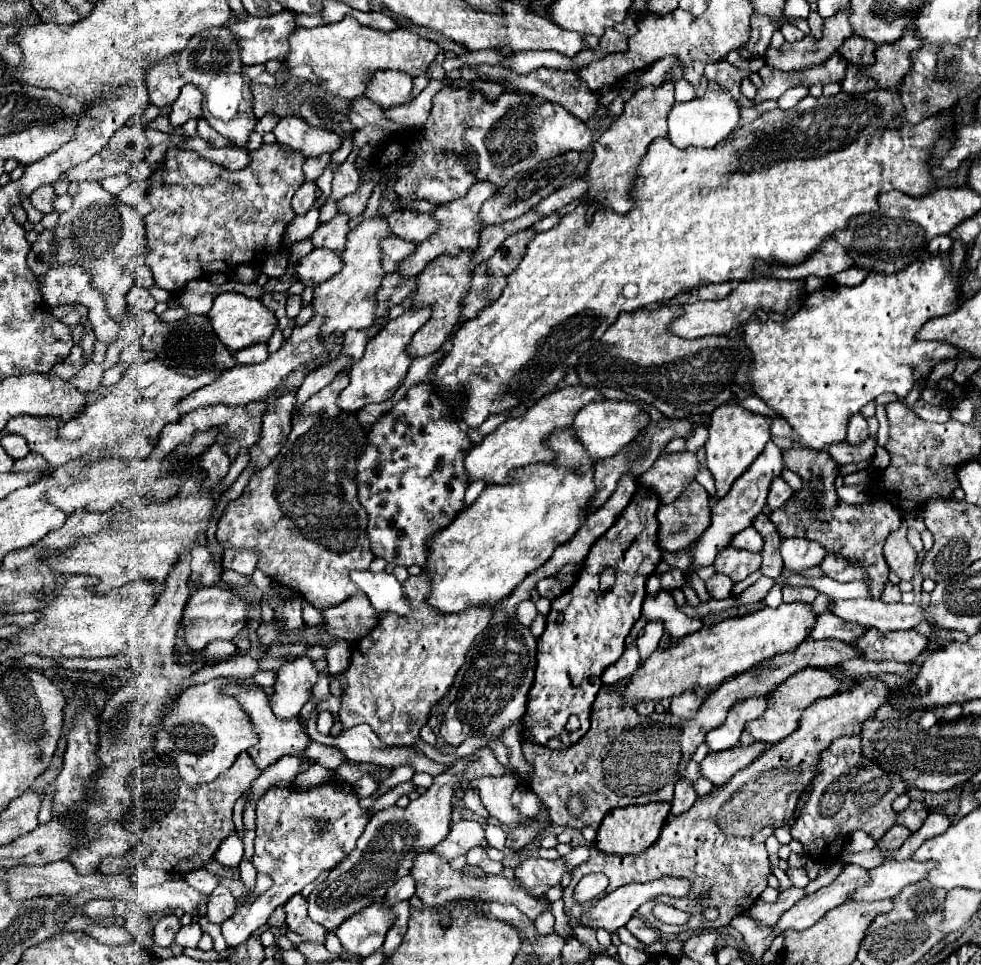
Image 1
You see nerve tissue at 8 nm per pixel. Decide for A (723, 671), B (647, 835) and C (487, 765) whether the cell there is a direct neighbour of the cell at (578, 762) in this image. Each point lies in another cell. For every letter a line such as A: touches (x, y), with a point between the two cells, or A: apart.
A: touches (760, 663)
B: touches (626, 806)
C: apart

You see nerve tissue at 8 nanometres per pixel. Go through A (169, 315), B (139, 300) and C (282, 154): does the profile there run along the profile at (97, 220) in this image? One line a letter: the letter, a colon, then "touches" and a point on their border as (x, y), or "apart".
A: apart
B: touches (126, 294)
C: touches (146, 246)

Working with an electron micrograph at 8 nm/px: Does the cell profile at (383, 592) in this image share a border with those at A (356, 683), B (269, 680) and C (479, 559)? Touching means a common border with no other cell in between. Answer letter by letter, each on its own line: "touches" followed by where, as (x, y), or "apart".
A: touches (408, 600)
B: apart
C: apart

